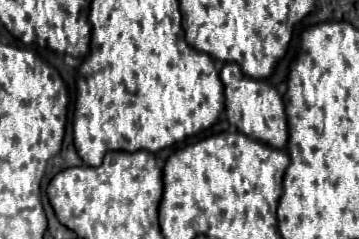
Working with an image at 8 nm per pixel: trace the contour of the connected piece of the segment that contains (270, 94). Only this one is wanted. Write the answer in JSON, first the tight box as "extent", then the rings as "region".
{"extent":[220,63,288,149],"region":[[[226,63],[220,71],[220,79],[224,83],[224,105],[226,105],[226,117],[228,121],[238,129],[244,131],[244,135],[260,139],[262,143],[268,143],[270,147],[284,149],[288,141],[288,125],[286,125],[286,113],[284,103],[278,95],[278,91],[268,85],[266,81],[246,77],[236,63]]]}

